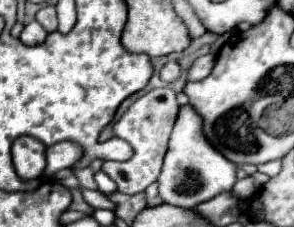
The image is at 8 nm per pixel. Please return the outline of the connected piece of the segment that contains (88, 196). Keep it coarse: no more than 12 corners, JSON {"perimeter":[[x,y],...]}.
{"perimeter":[[86,191],[86,203],[90,203],[94,209],[104,207],[108,199],[100,191]]}

